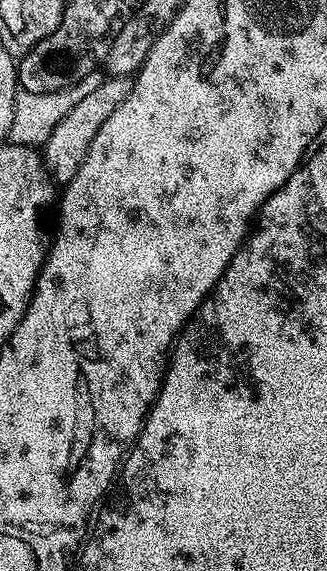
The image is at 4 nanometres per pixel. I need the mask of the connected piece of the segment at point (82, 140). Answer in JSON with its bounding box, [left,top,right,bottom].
[44,76,132,187]

